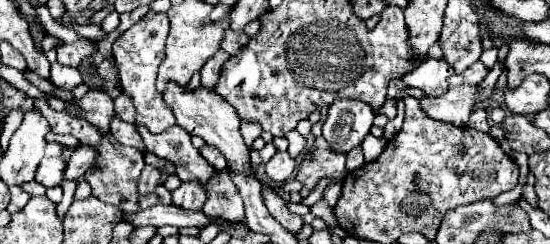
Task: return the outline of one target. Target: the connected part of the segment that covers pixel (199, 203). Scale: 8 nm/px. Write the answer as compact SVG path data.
M182 182L174 192L172 192L172 202L182 208L190 210L200 210L206 202L206 190L202 190L202 182Z

